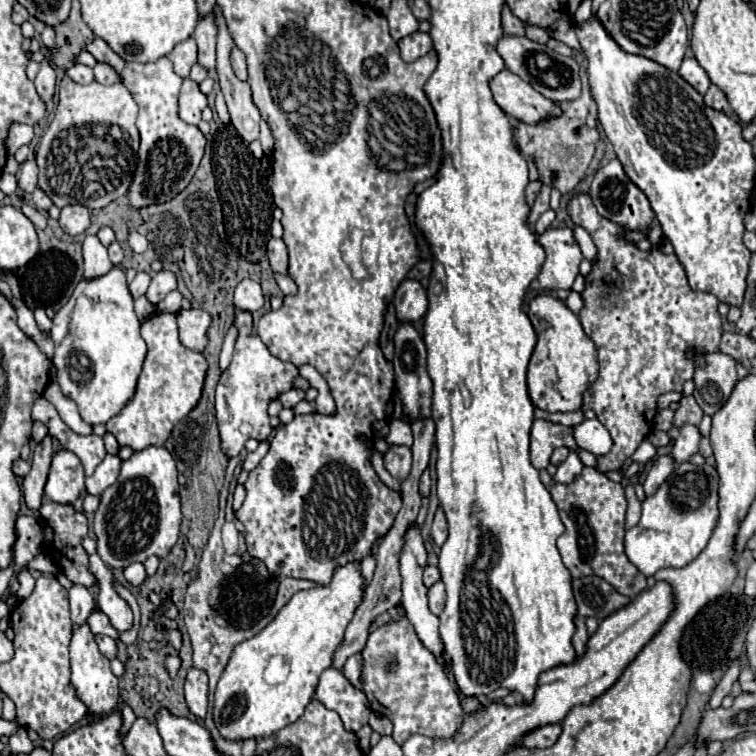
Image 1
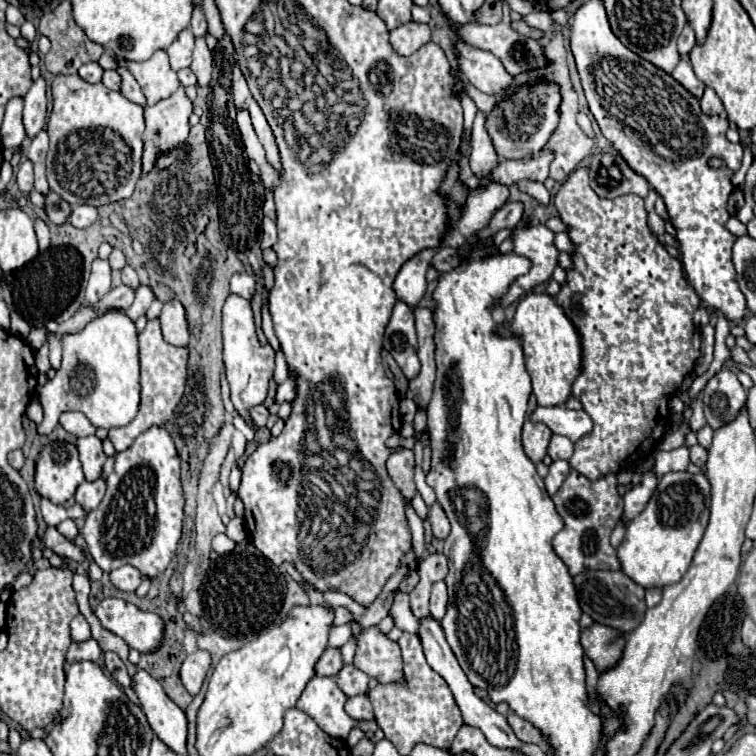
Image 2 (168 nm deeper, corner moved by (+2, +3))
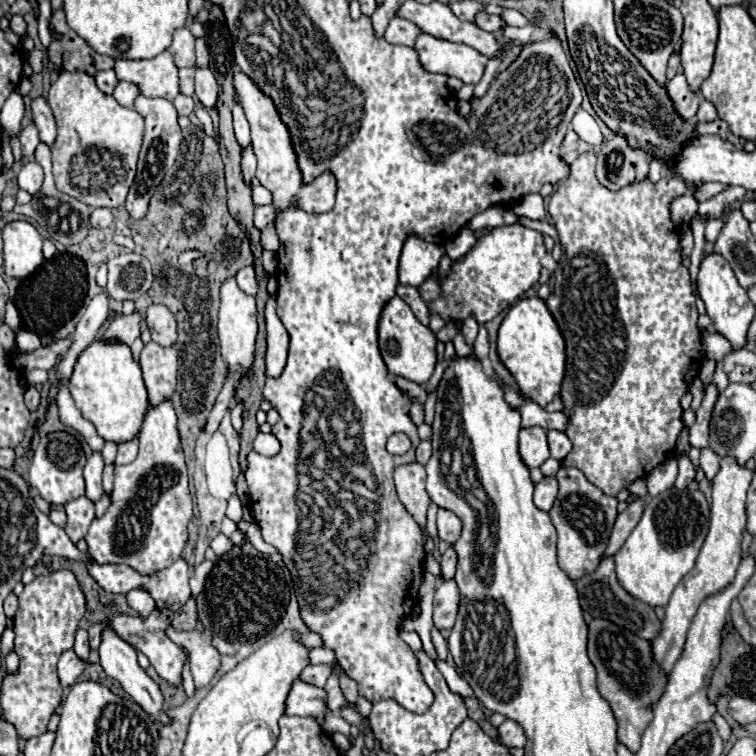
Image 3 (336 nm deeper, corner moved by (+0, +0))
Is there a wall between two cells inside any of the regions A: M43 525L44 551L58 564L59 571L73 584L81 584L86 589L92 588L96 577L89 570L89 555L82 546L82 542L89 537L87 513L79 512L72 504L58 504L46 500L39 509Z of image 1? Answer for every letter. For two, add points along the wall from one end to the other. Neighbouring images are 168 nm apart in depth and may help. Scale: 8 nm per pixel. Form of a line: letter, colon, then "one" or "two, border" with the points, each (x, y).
A: one

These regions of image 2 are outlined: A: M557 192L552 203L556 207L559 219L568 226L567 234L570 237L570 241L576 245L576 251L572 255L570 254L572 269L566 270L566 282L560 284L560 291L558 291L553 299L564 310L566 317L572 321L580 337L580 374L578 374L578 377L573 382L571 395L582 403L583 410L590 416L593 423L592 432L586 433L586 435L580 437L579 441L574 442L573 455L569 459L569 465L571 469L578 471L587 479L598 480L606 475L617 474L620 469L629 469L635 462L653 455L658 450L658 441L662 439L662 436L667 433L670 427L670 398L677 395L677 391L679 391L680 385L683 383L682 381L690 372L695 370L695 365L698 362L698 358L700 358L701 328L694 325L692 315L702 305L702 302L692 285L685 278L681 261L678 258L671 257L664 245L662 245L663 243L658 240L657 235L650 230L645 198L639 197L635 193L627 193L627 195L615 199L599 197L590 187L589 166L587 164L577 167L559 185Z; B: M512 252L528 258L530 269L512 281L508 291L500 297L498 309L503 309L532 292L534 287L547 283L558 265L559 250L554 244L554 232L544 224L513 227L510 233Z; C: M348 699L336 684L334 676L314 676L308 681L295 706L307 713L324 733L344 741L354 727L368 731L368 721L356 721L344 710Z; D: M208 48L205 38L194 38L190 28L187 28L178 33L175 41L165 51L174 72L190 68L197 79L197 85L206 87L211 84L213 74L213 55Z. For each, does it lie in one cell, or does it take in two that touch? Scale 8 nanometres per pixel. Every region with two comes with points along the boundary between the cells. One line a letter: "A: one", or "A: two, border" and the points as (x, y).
A: one
B: one
C: one
D: two, border (195, 38), (192, 53), (190, 67)

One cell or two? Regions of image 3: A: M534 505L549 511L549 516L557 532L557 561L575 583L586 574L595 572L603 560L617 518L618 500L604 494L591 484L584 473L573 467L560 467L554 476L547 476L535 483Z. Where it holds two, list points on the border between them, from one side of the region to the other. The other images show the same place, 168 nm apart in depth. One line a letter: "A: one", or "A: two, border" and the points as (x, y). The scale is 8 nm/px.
A: two, border (556, 475), (558, 490), (549, 511)

